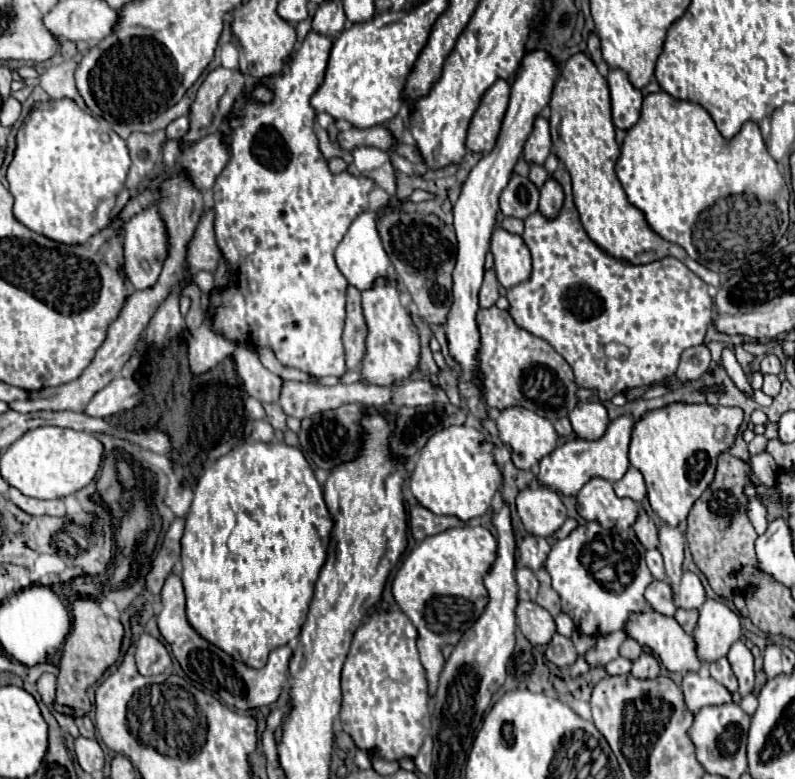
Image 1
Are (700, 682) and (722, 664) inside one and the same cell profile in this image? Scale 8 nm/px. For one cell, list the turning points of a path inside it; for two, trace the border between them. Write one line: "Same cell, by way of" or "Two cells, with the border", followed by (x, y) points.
Two cells, with the border (706, 670), (708, 674), (711, 674), (711, 677), (713, 677), (713, 679), (716, 679), (719, 683), (721, 683), (721, 685), (724, 685), (732, 694)

